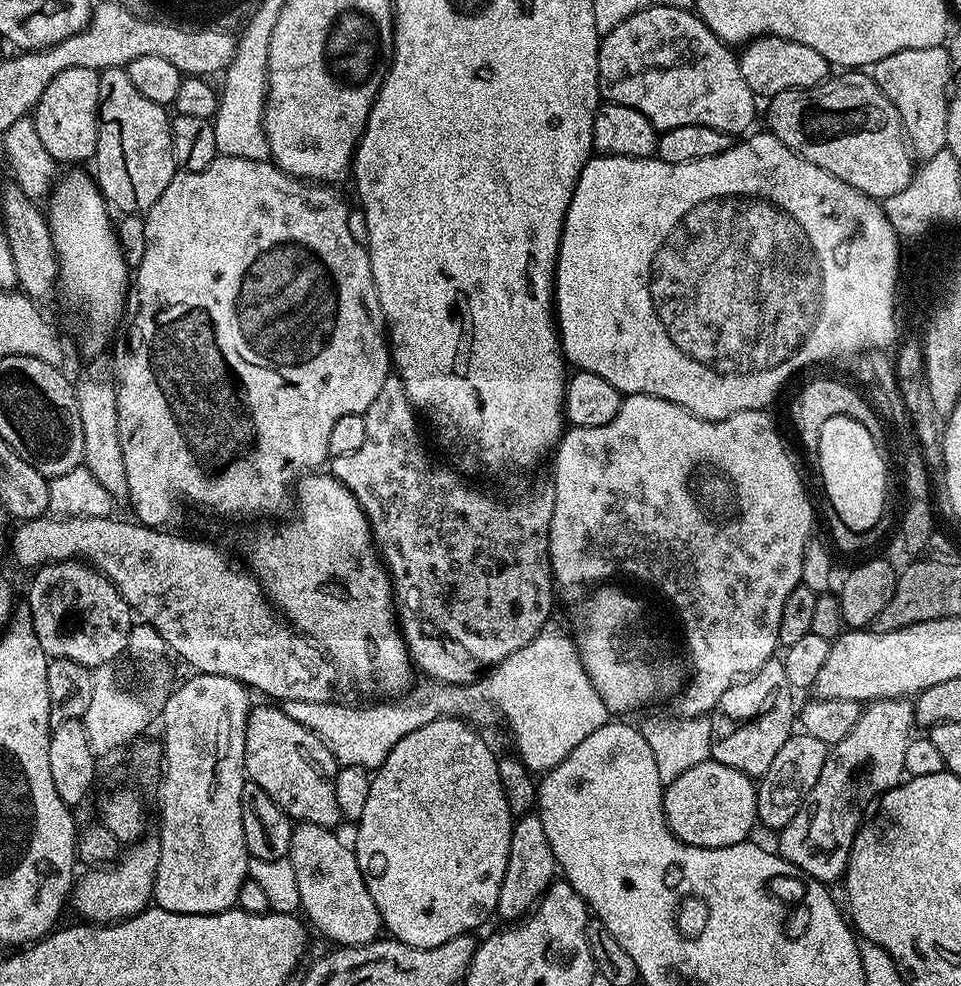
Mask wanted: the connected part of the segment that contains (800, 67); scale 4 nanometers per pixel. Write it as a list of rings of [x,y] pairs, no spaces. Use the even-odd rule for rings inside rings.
[[[759,36],[757,40],[748,41],[739,49],[738,59],[746,86],[750,86],[758,98],[771,98],[795,88],[816,88],[830,76],[828,60],[818,54],[818,50],[810,50],[810,46],[802,46],[802,42],[781,36]]]

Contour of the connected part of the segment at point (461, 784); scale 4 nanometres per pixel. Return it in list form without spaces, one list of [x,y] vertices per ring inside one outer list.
[[[435,720],[434,722],[426,722],[426,726],[418,726],[418,730],[406,734],[406,738],[402,738],[402,742],[398,742],[398,746],[394,746],[394,750],[390,750],[386,762],[382,762],[382,766],[375,769],[374,775],[372,776],[372,785],[370,786],[370,795],[366,797],[366,807],[362,809],[362,818],[355,825],[356,844],[354,843],[354,851],[356,861],[358,862],[358,870],[362,870],[362,878],[366,882],[366,890],[370,890],[370,898],[374,898],[374,906],[378,906],[381,925],[386,929],[387,935],[391,937],[391,939],[400,940],[402,943],[409,944],[415,948],[442,946],[442,942],[450,942],[450,938],[458,938],[459,936],[467,936],[475,933],[477,931],[475,928],[478,927],[488,915],[491,917],[493,913],[495,913],[496,903],[498,902],[498,890],[502,890],[502,874],[506,874],[506,862],[510,854],[510,834],[512,833],[514,817],[507,805],[506,796],[503,794],[501,778],[498,778],[497,753],[492,753],[491,746],[475,731],[479,732],[471,723],[463,720]]]

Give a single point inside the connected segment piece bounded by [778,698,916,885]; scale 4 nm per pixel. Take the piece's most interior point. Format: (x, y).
(818, 840)

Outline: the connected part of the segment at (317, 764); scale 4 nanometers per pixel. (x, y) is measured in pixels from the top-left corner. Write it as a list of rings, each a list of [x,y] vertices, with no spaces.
[[[268,702],[251,709],[248,714],[248,725],[244,734],[244,774],[251,783],[262,786],[280,809],[293,821],[306,824],[317,824],[323,828],[335,829],[342,817],[338,810],[338,798],[334,798],[334,782],[338,765],[334,754],[306,726],[294,722],[284,713],[283,707],[273,706]]]

